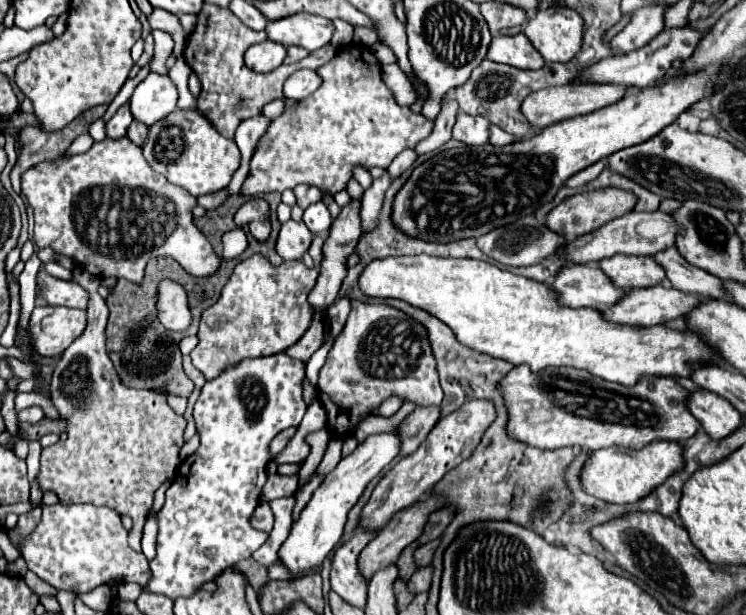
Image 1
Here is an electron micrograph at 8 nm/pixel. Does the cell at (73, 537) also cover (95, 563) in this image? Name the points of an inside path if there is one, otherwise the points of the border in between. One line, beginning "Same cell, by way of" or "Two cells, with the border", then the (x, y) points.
Same cell, by way of (84, 541)

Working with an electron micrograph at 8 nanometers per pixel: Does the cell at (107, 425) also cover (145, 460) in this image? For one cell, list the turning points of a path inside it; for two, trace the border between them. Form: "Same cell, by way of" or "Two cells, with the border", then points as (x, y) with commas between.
Same cell, by way of (111, 452)

